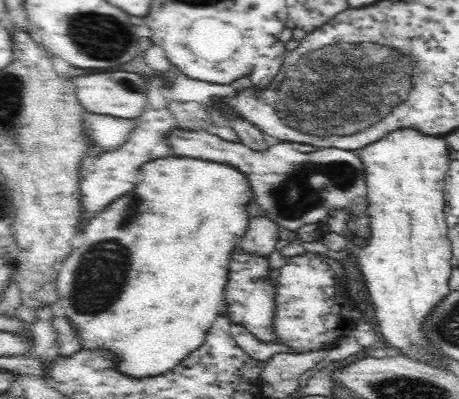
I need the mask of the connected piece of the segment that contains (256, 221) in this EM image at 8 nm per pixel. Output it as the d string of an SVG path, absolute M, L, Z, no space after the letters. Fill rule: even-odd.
M250 217L248 230L238 241L239 252L246 252L246 255L271 255L278 252L278 231L278 225L268 217Z

